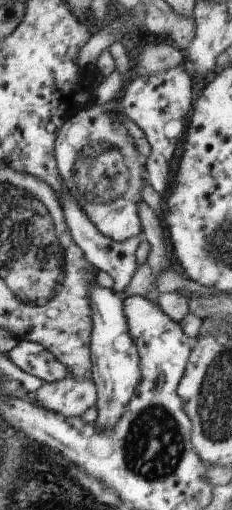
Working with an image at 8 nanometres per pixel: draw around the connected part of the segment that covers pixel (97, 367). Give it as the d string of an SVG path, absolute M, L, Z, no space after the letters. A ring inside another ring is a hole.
M96 282L88 296L93 322L89 346L92 361L91 379L96 388L94 424L99 429L112 429L139 384L140 364L137 349L128 333L126 318L122 311L122 300L113 290L100 287Z

